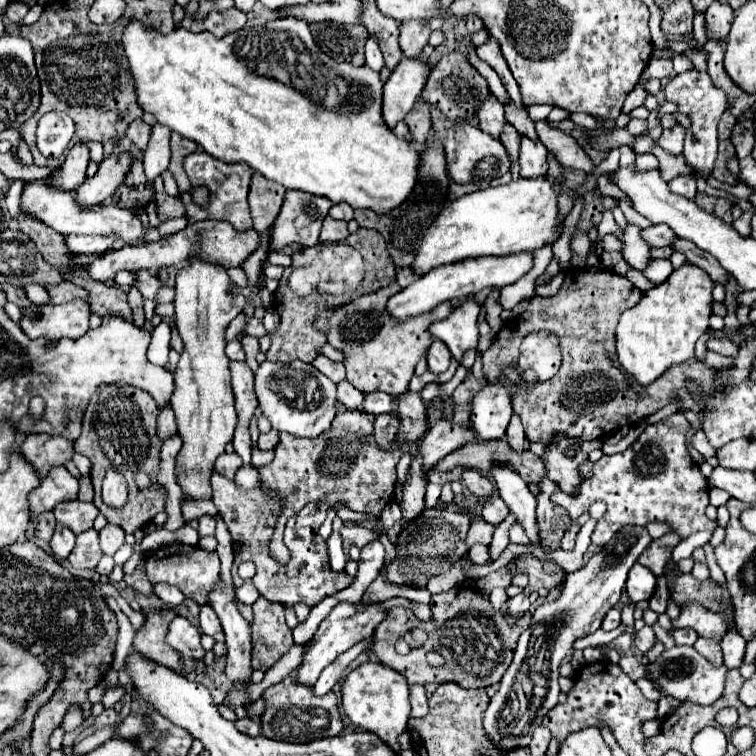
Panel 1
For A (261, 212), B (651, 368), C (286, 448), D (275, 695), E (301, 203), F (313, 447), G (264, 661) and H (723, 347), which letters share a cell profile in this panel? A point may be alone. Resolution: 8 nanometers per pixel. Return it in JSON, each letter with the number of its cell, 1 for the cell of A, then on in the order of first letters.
{"A":1,"B":2,"C":3,"D":4,"E":5,"F":3,"G":6,"H":7}

